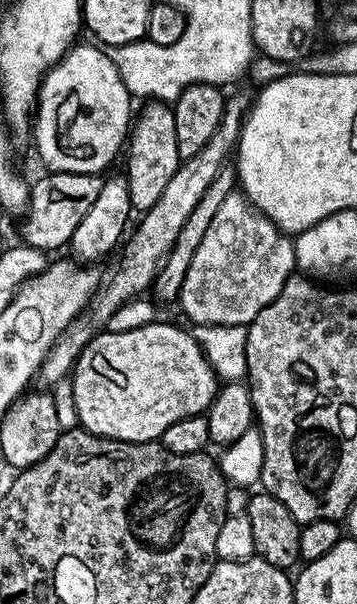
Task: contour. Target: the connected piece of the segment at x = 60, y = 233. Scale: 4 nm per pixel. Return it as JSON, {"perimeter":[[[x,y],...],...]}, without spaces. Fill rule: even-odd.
{"perimeter":[[[50,172],[45,175],[40,177],[38,181],[36,179],[33,181],[30,190],[30,204],[24,213],[26,225],[23,226],[22,232],[26,235],[25,243],[31,248],[51,250],[50,248],[63,247],[65,249],[74,233],[76,233],[76,228],[81,219],[88,214],[88,210],[96,201],[104,180],[98,174],[76,174],[75,172]]]}

